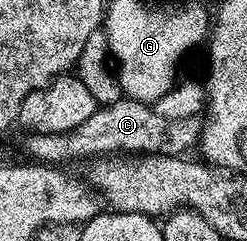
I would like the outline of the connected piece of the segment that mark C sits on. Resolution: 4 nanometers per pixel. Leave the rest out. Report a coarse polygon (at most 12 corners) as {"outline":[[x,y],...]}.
{"outline":[[121,96],[68,132],[29,133],[42,164],[116,154],[181,157],[203,119]]}

